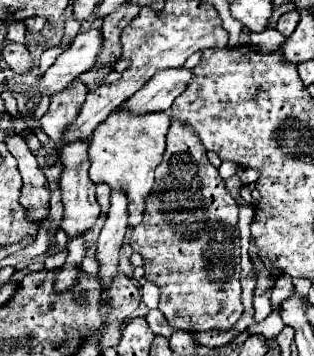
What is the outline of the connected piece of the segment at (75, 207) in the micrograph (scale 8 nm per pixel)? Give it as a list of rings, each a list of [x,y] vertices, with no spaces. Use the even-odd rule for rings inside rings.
[[[75,142],[75,144],[63,146],[61,160],[63,160],[63,174],[59,184],[63,184],[61,194],[63,194],[63,206],[65,206],[65,212],[61,218],[61,230],[67,234],[67,238],[77,238],[77,236],[83,236],[87,230],[91,230],[91,226],[101,214],[101,206],[95,196],[95,184],[87,180],[87,144]]]

